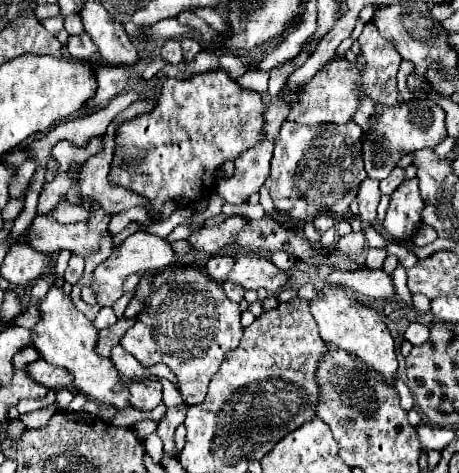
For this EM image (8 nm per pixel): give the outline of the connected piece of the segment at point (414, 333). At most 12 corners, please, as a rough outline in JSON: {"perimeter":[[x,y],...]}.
{"perimeter":[[410,323],[404,337],[412,345],[428,339],[428,327],[424,323]]}

